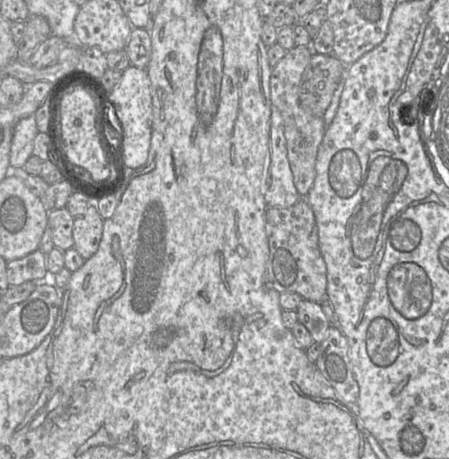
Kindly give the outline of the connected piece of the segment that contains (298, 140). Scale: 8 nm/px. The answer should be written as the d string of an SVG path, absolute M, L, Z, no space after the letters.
M311 46L298 47L286 52L273 67L270 76L270 96L273 109L280 111L284 121L287 156L295 187L302 198L307 197L316 176L316 158L327 129L323 117L308 113L300 104L299 87L302 75L313 54Z

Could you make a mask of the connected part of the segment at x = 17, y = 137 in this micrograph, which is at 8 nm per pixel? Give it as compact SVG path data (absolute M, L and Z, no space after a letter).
M34 115L21 119L15 125L10 148L11 171L23 169L24 164L32 155L37 134L38 129Z

